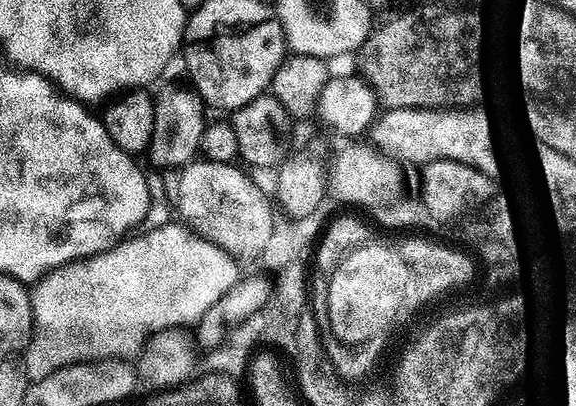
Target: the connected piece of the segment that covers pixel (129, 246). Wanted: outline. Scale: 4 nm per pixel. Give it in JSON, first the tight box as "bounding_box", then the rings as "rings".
{"bounding_box":[23,224,238,382],"rings":[[[174,224],[126,236],[107,251],[50,269],[32,286],[29,298],[33,310],[32,328],[24,346],[23,364],[23,372],[30,382],[43,379],[71,364],[136,358],[153,333],[196,326],[207,307],[211,307],[219,295],[226,293],[237,282],[238,262],[233,257],[185,225]]]}

